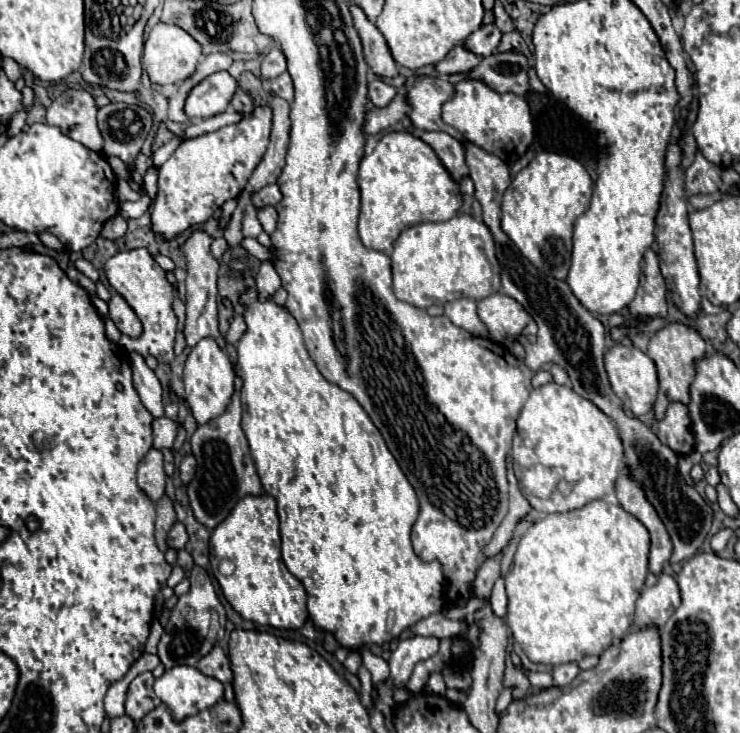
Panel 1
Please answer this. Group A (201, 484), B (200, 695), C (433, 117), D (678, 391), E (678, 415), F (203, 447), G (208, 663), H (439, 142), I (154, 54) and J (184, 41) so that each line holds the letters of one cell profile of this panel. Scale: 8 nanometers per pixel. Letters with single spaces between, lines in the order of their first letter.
A F
B
C
D
E
G
H
I J

